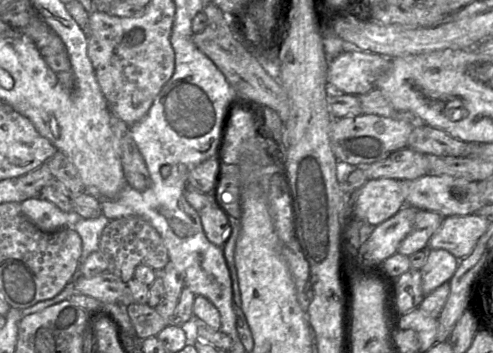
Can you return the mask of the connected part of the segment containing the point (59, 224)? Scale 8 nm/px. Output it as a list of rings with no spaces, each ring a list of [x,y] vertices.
[[[32,197],[20,202],[22,213],[41,231],[54,232],[72,227],[83,219],[78,213],[64,212],[55,204],[41,197]]]

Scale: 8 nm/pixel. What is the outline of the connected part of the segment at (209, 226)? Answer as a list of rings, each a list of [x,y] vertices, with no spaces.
[[[211,200],[199,211],[199,215],[208,240],[216,246],[224,247],[232,231],[225,208]]]

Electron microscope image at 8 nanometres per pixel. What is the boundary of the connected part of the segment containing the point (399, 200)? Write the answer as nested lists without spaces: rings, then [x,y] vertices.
[[[388,178],[369,179],[355,192],[353,206],[358,222],[376,227],[404,207],[401,181]]]

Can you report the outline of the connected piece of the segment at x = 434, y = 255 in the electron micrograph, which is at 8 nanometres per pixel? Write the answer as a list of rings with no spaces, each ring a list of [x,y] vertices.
[[[427,250],[426,262],[420,269],[424,297],[449,282],[458,264],[459,260],[446,250]]]

